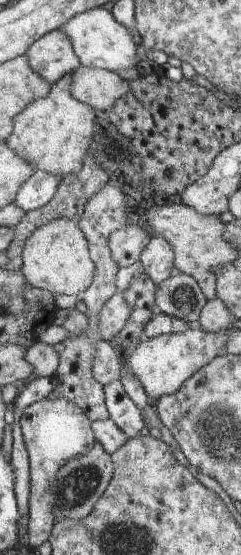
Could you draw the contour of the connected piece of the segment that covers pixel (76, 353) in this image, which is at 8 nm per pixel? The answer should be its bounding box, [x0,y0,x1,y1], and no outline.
[48,325,110,421]

